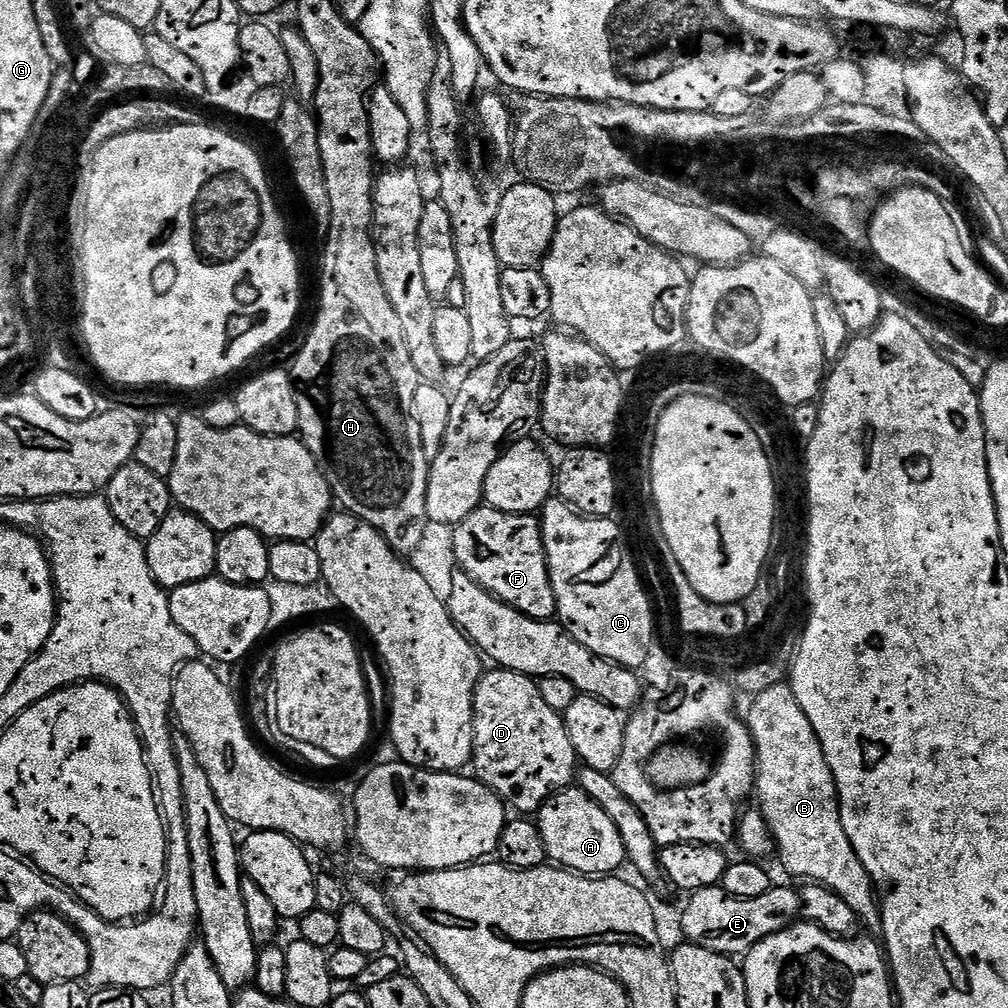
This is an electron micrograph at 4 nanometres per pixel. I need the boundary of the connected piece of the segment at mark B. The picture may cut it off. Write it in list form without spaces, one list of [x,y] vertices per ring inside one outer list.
[[[785,682],[778,686],[770,686],[770,690],[762,690],[762,694],[751,697],[746,715],[746,723],[752,740],[756,744],[756,786],[755,795],[760,795],[761,804],[758,811],[766,818],[766,826],[774,841],[775,851],[780,852],[780,860],[784,868],[800,882],[811,882],[826,886],[850,910],[854,910],[857,921],[864,924],[870,931],[879,933],[880,906],[878,893],[872,883],[866,866],[854,854],[854,846],[850,846],[850,838],[846,838],[846,830],[842,830],[840,817],[840,798],[836,783],[832,777],[830,766],[822,754],[822,746],[814,734],[814,726],[810,726],[810,718],[802,714],[802,706],[794,698],[791,683]]]

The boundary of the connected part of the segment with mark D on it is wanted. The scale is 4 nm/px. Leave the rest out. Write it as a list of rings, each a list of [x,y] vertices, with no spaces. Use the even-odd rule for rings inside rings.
[[[491,671],[481,675],[476,687],[471,767],[476,768],[475,779],[498,793],[509,809],[536,814],[546,801],[577,779],[578,757],[563,715],[546,706],[533,677]]]

